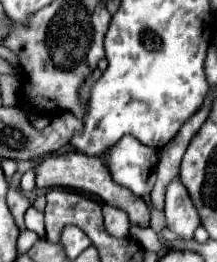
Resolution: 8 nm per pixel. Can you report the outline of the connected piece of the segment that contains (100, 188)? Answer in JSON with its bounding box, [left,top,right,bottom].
[33,151,149,227]

